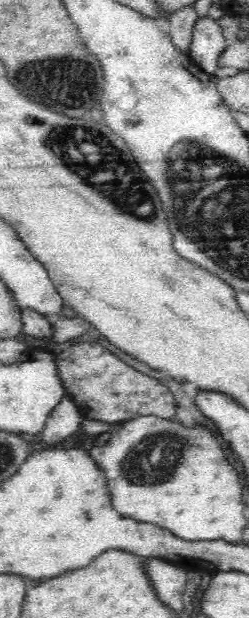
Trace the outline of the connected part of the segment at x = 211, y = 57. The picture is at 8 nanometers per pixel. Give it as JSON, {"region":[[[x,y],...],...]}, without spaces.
{"region":[[[208,16],[198,18],[192,29],[191,45],[188,49],[188,55],[197,67],[216,77],[220,68],[216,63],[226,47],[223,28],[218,21]]]}

